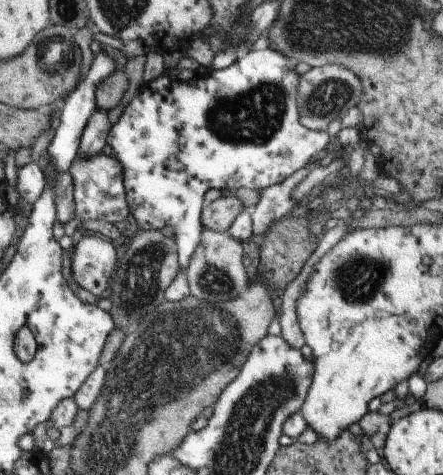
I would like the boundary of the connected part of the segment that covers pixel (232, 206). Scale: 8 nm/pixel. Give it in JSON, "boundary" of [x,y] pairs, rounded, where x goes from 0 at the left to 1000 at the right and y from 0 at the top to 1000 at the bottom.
{"boundary":[[[528,408],[499,413],[474,432],[458,434],[454,467],[460,480],[490,488],[515,488],[524,467],[546,448],[546,423]]]}

